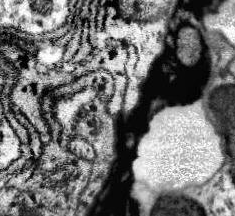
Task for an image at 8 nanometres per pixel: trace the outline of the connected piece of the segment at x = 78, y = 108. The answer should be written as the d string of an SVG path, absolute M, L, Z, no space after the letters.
M84 88L76 94L70 94L70 96L60 96L54 100L54 118L56 122L62 126L62 136L60 136L60 142L66 146L72 136L76 134L74 126L82 114L82 108L86 104L90 104L92 100L96 98L96 90L94 88Z

